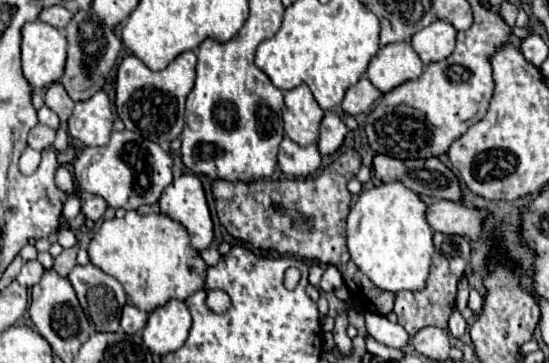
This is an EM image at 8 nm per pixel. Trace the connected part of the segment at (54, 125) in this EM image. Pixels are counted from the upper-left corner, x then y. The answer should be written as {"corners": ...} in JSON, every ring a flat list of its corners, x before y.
{"corners":[[43,105,39,111,37,111,37,117,39,117,39,123,41,125,47,125,47,127,51,127,51,129,59,129,59,117,57,117,57,113,55,111,51,111,47,105]]}

